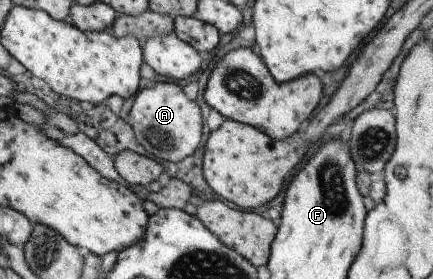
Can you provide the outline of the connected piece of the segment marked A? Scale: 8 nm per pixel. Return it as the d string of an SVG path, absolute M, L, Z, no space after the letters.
M158 81L154 87L141 88L136 92L129 113L129 123L136 139L148 156L157 160L182 162L191 156L202 141L204 121L196 100L189 99L183 87L175 81Z

